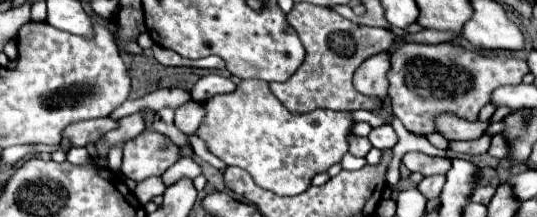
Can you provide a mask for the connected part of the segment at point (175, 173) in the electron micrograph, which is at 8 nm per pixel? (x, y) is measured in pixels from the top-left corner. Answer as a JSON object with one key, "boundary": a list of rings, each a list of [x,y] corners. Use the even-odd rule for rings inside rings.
{"boundary":[[[179,159],[175,165],[171,165],[165,173],[163,173],[163,183],[165,187],[173,185],[175,181],[183,179],[183,177],[189,177],[189,179],[195,179],[197,175],[201,175],[201,167],[193,161],[193,159]]]}

